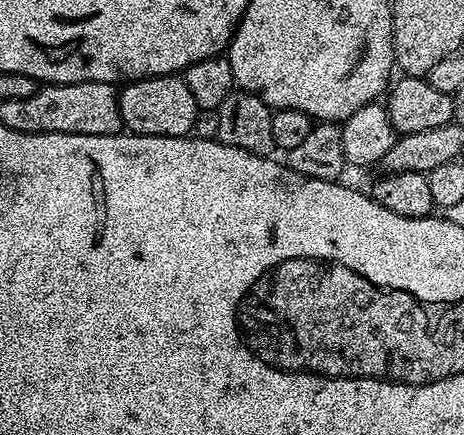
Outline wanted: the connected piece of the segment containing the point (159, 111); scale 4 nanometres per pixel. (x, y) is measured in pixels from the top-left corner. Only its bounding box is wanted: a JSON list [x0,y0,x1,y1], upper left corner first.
[119,76,198,137]

